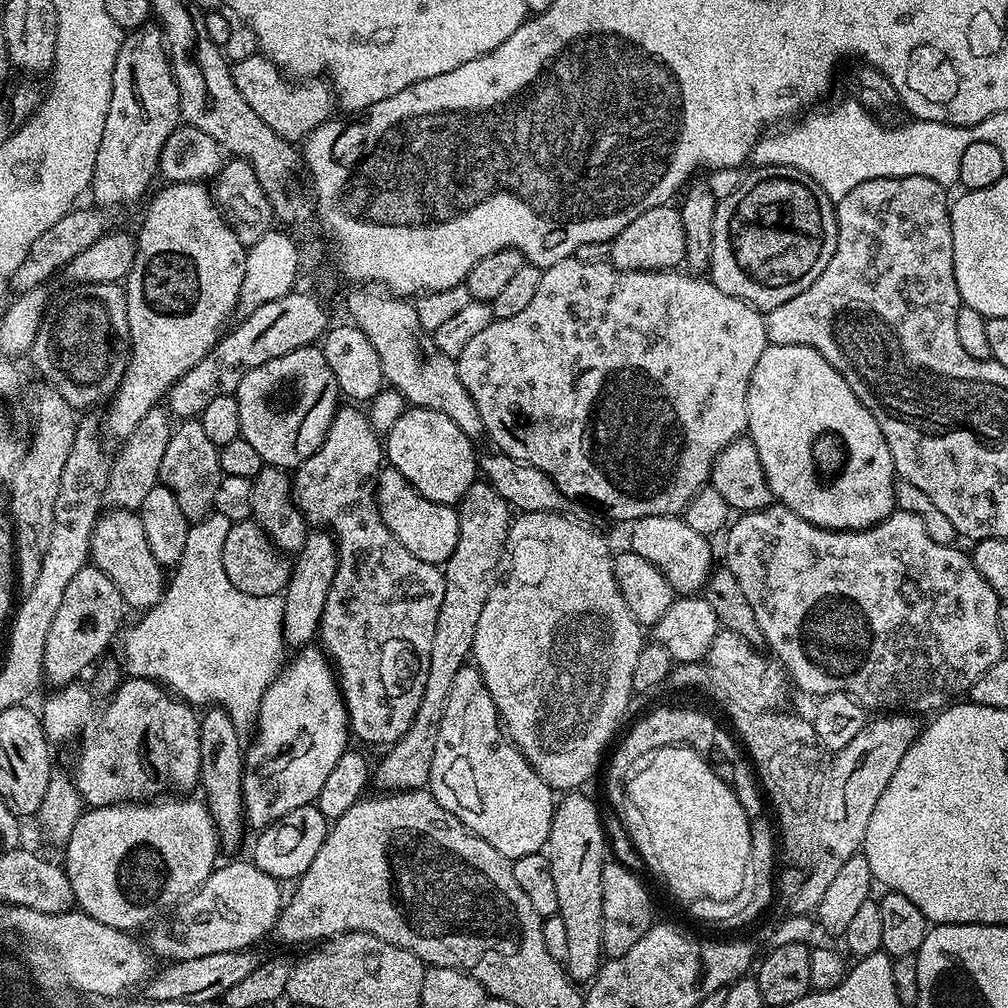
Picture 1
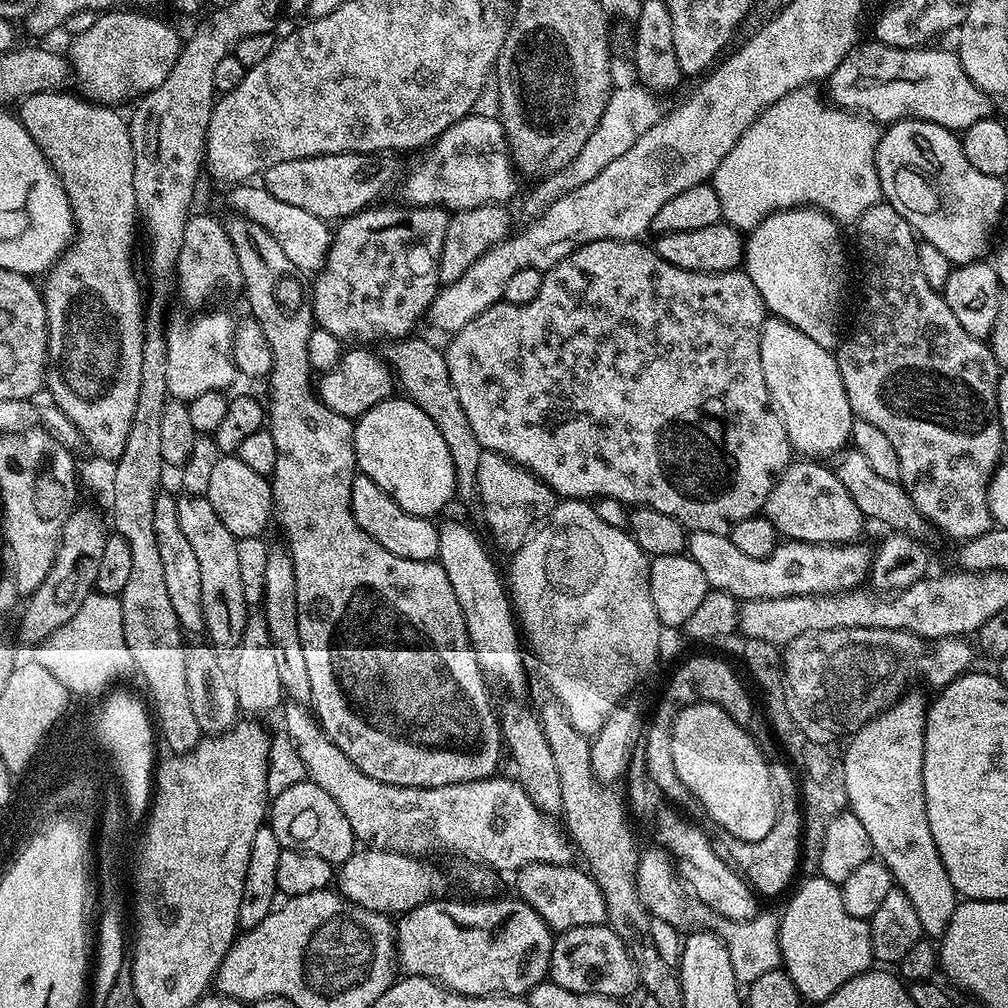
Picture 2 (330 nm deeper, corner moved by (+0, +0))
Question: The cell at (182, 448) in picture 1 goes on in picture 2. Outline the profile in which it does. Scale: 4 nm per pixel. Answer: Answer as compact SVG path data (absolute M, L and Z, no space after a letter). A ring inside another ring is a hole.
M208 311L193 315L193 320L176 320L167 325L166 386L171 399L187 402L198 398L198 394L224 392L238 380L232 353L237 321L228 312Z

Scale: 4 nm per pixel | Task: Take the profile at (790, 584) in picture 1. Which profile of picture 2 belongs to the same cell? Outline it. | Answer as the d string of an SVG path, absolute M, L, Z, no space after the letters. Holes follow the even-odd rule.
M692 532L686 545L686 555L706 574L709 589L729 592L737 601L757 600L758 598L786 598L787 596L829 596L831 592L851 592L859 589L860 584L869 579L873 562L873 549L868 549L864 542L851 544L807 544L801 540L785 539L777 543L774 551L766 558L750 558L742 554L738 546L728 536L709 532Z

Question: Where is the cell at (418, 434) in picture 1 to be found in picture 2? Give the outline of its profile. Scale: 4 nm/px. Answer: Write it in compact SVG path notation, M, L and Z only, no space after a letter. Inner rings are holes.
M389 398L378 402L354 424L356 467L368 476L402 510L415 516L436 518L436 515L454 500L456 495L454 461L441 431L429 414L412 399Z

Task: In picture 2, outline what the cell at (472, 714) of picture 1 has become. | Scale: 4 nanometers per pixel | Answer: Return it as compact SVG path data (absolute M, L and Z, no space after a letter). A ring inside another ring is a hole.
M452 520L449 524L441 523L439 530L438 563L442 570L446 570L446 578L450 578L450 586L454 586L458 606L462 606L464 611L466 630L481 672L493 685L501 684L512 692L522 691L524 683L525 688L529 683L528 676L524 673L524 656L520 653L522 636L518 631L518 621L501 569L500 572L496 569L491 554L484 549L484 544L476 537L474 529Z

